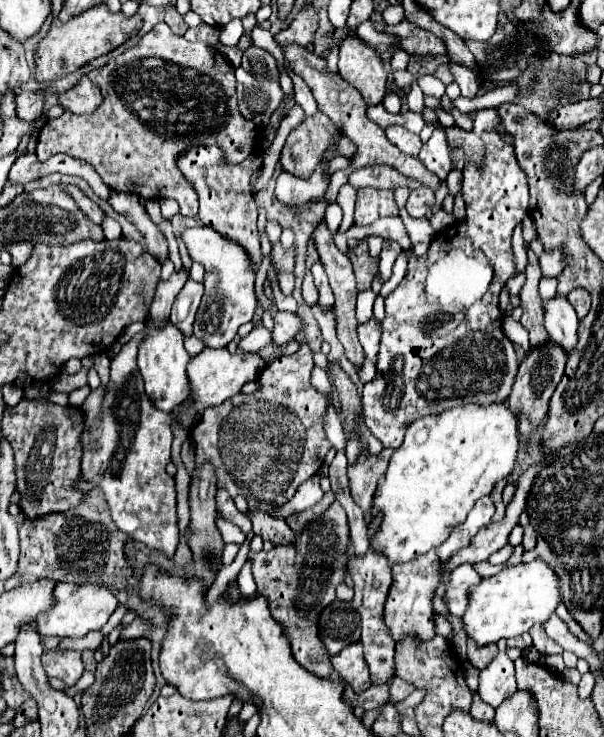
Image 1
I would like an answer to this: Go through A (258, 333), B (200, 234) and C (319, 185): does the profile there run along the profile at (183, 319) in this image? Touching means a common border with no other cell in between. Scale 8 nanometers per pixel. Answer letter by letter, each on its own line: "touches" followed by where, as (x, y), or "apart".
A: apart
B: touches (198, 308)
C: apart

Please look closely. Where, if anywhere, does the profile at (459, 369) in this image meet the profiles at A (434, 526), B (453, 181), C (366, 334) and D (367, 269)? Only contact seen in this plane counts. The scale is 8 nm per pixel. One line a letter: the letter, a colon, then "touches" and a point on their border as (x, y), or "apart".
A: touches (444, 412)
B: touches (461, 180)
C: touches (378, 344)
D: apart

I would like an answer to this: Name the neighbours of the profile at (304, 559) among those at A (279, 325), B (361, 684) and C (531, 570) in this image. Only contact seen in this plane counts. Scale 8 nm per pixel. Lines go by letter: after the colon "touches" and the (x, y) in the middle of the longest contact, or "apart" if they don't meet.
A: apart
B: touches (332, 665)
C: apart

